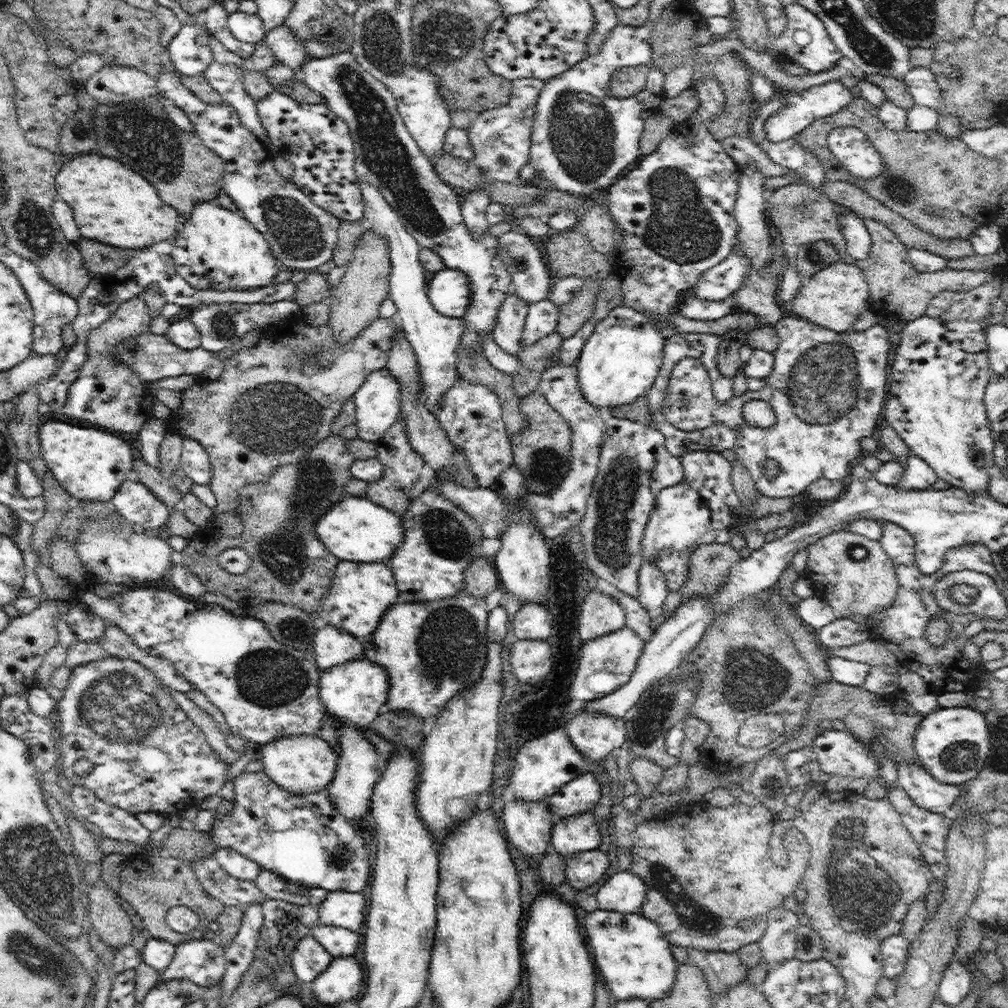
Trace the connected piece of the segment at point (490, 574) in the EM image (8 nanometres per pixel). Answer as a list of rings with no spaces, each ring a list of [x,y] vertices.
[[[479,556],[465,570],[464,590],[467,594],[472,594],[474,598],[487,597],[497,589],[500,584],[498,579],[495,567],[484,557]]]

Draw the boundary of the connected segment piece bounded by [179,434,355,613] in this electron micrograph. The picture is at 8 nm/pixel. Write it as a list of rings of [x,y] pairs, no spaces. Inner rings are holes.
[[[331,434],[294,464],[280,465],[266,482],[250,483],[240,490],[236,512],[243,522],[243,531],[236,537],[222,538],[214,550],[224,552],[232,546],[243,548],[252,559],[246,572],[232,574],[220,570],[218,564],[208,568],[210,556],[204,554],[202,536],[194,536],[188,541],[187,547],[179,554],[181,562],[198,577],[207,592],[229,596],[242,604],[254,602],[254,606],[258,606],[274,601],[298,607],[307,613],[318,613],[340,560],[319,540],[315,522],[335,502],[347,496],[344,488],[352,477],[351,464],[354,461],[346,439]]]

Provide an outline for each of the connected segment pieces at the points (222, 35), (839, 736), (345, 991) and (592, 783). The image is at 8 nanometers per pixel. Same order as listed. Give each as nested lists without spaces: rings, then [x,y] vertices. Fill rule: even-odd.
[[[222,2],[210,6],[202,18],[207,30],[212,33],[222,44],[238,56],[250,59],[255,51],[255,45],[239,41],[227,27],[229,14],[224,10]]]
[[[831,729],[818,732],[818,737],[814,740],[811,750],[814,752],[821,770],[829,776],[836,774],[853,780],[864,778],[864,780],[868,781],[873,781],[877,778],[880,782],[880,776],[878,775],[880,762],[872,756],[872,752],[866,750],[865,743],[866,741],[859,741],[856,736],[852,736],[846,730],[838,732],[838,730]]]
[[[339,956],[310,985],[320,1006],[340,1004],[354,998],[365,981],[362,966],[354,957]]]
[[[588,772],[565,784],[559,792],[546,798],[544,803],[552,814],[566,818],[582,814],[586,810],[593,810],[600,800],[600,794],[602,794],[600,784],[594,774]]]

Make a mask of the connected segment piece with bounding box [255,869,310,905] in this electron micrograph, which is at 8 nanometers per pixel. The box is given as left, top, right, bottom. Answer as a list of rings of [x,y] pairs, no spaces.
[[[261,869],[260,874],[256,877],[255,885],[270,899],[300,905],[310,904],[310,887],[286,880],[271,870]]]

